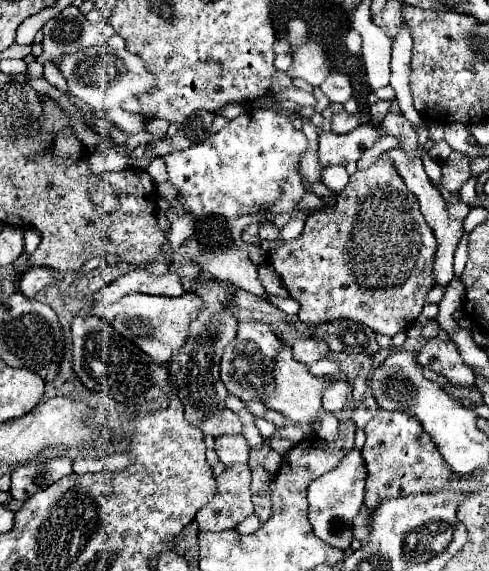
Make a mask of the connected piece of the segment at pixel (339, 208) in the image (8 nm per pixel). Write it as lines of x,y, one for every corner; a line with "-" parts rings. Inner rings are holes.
380,157
368,169
354,171
348,185
338,193
336,205
308,215
302,235
278,249
272,249
268,253
268,263
280,275
292,299
300,303
300,321
318,325
322,321
346,317
368,325
376,333
394,337
418,319
426,305
428,291
436,285
432,277
434,255
436,237
422,217
414,193
410,193
398,177
392,161
388,157

